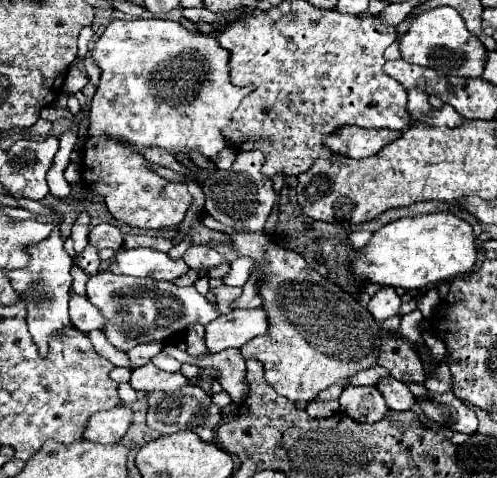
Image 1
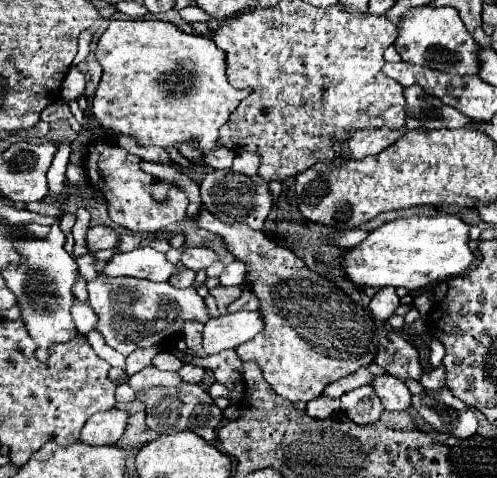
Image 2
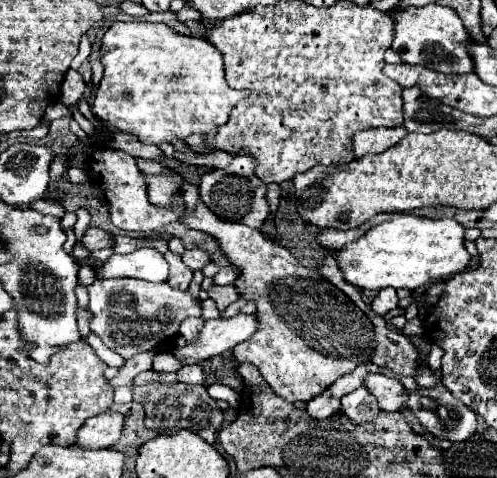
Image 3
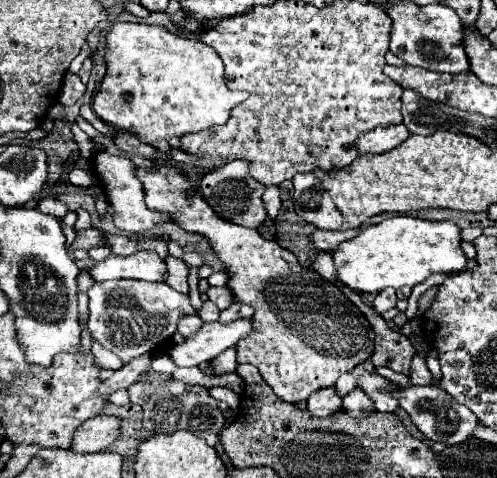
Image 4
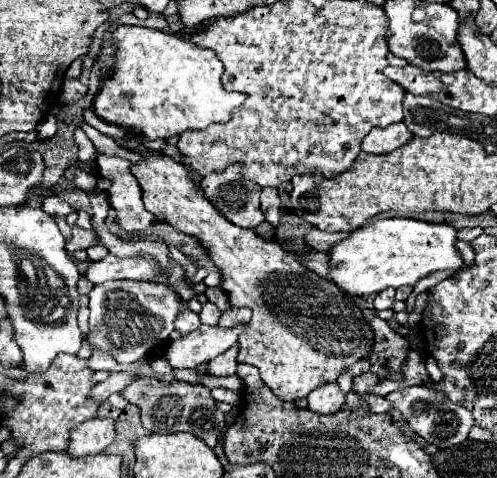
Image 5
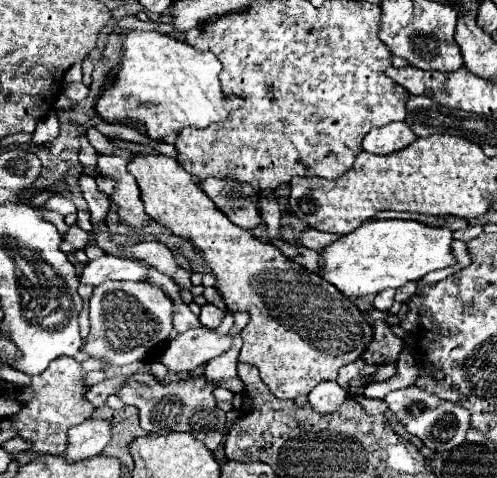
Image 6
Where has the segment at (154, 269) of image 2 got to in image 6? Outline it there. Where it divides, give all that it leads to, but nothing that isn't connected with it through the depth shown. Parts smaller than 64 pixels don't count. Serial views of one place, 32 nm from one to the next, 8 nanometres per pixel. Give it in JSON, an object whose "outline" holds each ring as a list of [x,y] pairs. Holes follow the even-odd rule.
{"outline":[[[102,256],[98,260],[88,260],[84,264],[82,274],[78,276],[82,284],[98,286],[106,280],[144,280],[144,274],[148,272],[148,264],[140,260],[120,260],[116,256]]]}

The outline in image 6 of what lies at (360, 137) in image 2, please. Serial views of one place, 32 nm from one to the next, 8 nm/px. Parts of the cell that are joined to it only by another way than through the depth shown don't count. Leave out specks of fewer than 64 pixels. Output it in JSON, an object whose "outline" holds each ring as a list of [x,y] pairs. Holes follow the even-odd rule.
{"outline":[[[388,124],[382,128],[372,128],[364,138],[364,150],[372,154],[392,154],[416,140],[416,134],[408,130],[408,124]]]}

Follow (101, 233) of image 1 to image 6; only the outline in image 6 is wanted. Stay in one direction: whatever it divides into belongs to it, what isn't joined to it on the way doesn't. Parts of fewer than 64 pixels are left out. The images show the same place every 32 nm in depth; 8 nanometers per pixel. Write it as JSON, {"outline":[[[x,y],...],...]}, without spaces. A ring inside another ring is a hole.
{"outline":[[[74,224],[74,226],[70,226],[70,228],[68,228],[68,232],[66,232],[66,234],[62,234],[60,250],[62,250],[64,254],[70,254],[70,252],[74,252],[74,250],[80,250],[80,248],[84,248],[84,246],[86,246],[88,236],[90,236],[88,232],[80,230],[80,228]]]}

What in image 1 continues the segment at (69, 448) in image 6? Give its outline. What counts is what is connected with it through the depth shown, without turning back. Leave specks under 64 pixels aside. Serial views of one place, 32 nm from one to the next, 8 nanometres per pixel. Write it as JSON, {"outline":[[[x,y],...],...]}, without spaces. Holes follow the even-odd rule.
{"outline":[[[116,406],[106,412],[96,412],[82,434],[84,440],[96,442],[96,444],[114,444],[120,442],[120,438],[126,434],[130,422],[132,422],[132,410],[126,406]]]}

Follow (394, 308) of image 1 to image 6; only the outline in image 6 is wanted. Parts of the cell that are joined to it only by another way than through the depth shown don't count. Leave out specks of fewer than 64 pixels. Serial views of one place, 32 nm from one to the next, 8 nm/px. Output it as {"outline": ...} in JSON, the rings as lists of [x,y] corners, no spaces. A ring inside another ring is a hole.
{"outline":[[[386,288],[384,292],[378,292],[374,298],[376,310],[390,310],[392,304],[394,304],[394,288]]]}

